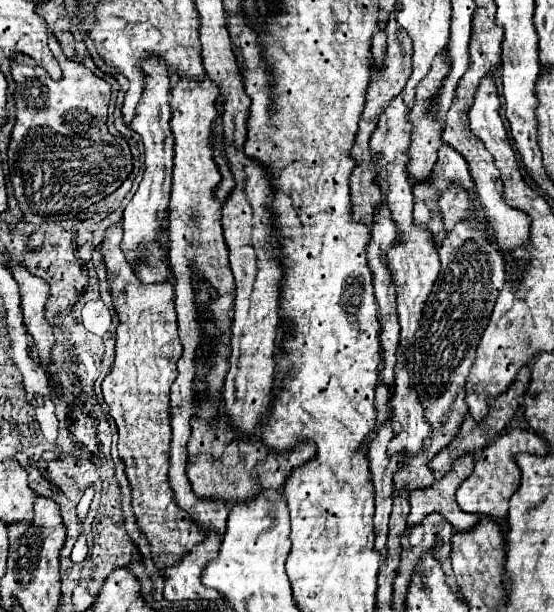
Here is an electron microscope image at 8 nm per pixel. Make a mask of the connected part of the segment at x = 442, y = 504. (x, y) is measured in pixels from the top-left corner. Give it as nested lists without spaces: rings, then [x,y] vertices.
[[[464,455],[454,463],[454,469],[440,477],[430,489],[416,489],[410,493],[410,515],[408,525],[418,525],[426,515],[438,511],[442,517],[450,521],[456,533],[470,531],[478,525],[480,517],[464,513],[456,503],[456,489],[460,483],[472,473],[474,469],[474,455]]]

